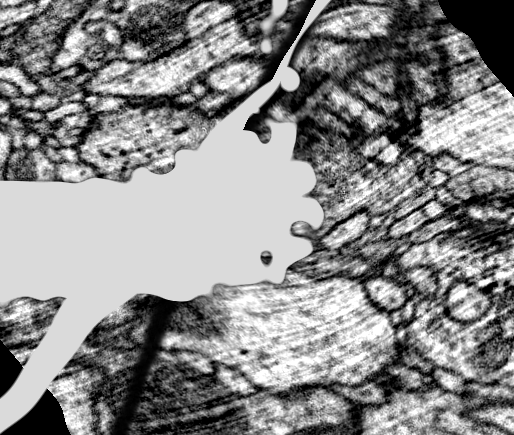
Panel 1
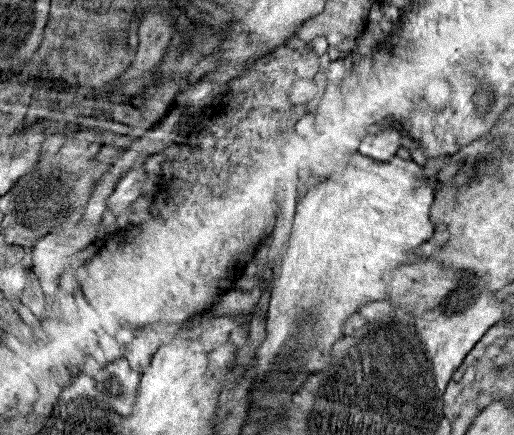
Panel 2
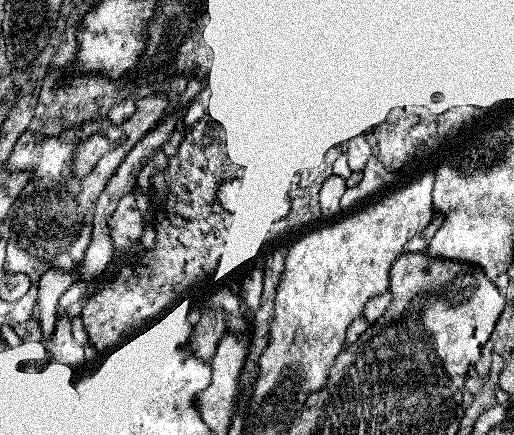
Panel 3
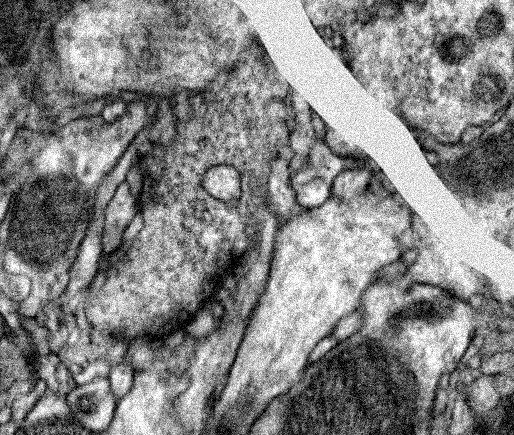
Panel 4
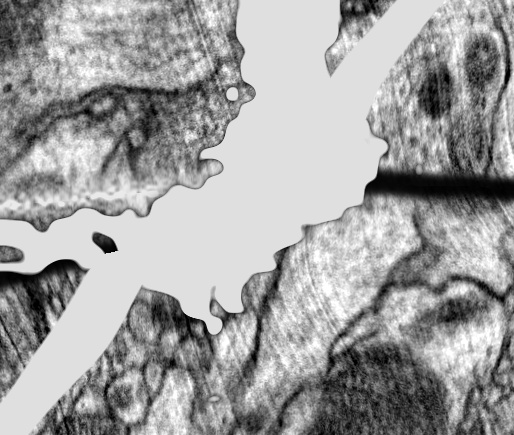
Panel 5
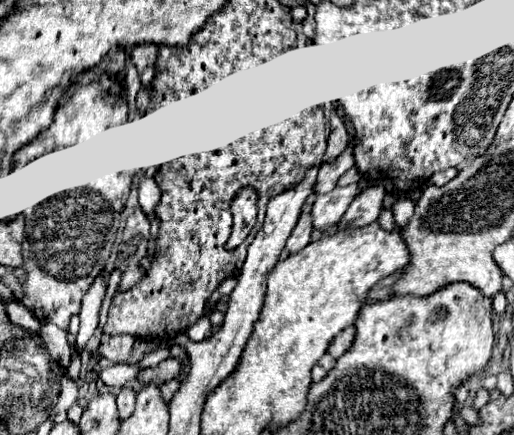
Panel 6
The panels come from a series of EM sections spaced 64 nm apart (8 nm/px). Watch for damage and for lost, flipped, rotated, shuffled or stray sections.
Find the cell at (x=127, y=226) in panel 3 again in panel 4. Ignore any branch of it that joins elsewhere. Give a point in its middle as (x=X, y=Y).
(x=121, y=213)

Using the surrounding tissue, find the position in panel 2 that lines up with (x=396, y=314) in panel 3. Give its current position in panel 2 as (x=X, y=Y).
(x=389, y=318)

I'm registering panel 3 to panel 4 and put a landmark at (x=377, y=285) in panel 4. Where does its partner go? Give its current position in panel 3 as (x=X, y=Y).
(x=396, y=264)

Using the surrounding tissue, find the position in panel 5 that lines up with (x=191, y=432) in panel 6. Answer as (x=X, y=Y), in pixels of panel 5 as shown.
(x=215, y=422)

